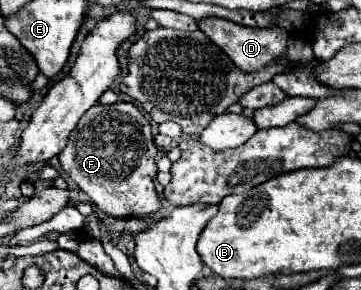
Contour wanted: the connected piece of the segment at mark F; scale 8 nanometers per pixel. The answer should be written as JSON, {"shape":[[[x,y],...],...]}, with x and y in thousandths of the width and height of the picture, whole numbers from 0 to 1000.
{"shape":[[[366,352],[266,359],[199,448],[183,510],[161,531],[172,586],[222,655],[288,731],[310,745],[421,738],[443,717],[427,648],[438,510],[421,476],[421,428]]]}

